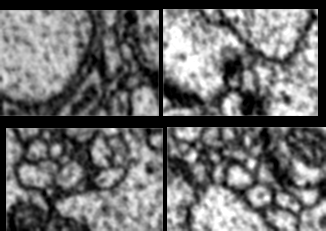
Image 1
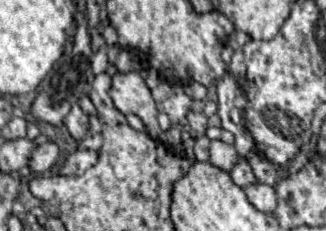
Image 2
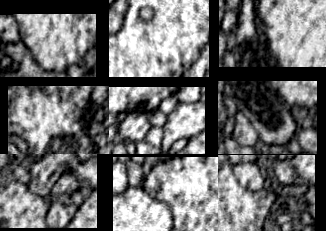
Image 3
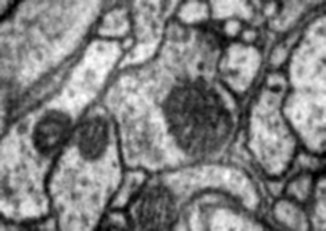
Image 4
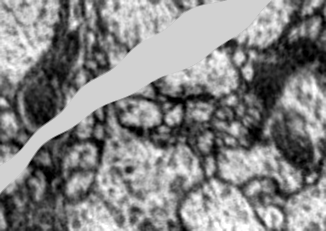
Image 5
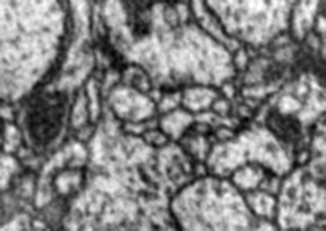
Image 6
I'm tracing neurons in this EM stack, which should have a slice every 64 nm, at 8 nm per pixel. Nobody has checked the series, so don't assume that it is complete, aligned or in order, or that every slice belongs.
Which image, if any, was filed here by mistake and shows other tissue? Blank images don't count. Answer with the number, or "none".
4

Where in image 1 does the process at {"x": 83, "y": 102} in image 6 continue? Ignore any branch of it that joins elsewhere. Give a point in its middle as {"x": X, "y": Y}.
{"x": 101, "y": 157}

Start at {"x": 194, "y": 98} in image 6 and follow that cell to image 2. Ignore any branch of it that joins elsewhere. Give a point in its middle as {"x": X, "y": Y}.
{"x": 177, "y": 107}

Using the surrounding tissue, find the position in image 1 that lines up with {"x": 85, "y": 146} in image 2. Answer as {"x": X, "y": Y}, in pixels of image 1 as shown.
{"x": 105, "y": 169}

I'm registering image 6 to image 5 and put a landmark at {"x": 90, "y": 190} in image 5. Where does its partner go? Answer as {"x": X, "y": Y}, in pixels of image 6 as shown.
{"x": 84, "y": 180}

